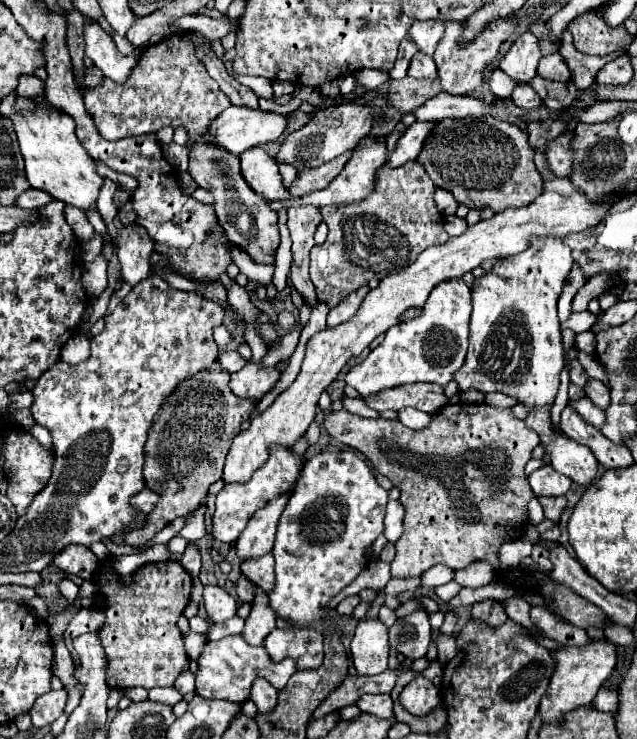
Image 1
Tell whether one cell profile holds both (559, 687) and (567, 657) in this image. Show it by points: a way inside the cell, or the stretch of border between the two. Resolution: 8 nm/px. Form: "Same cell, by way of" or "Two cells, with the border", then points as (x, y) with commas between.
Same cell, by way of (562, 672)

